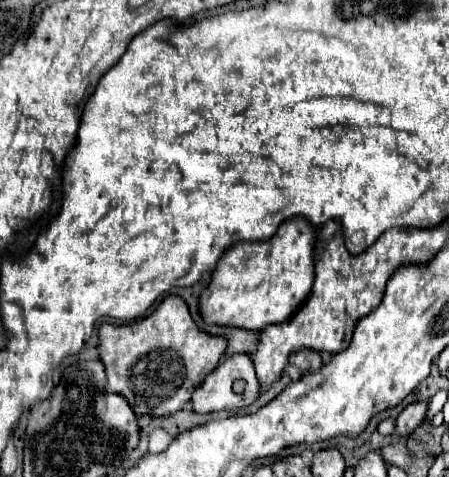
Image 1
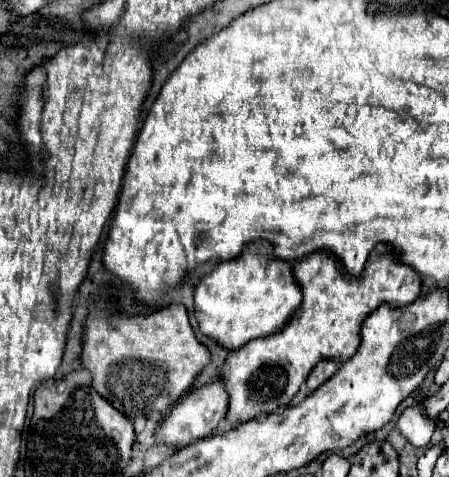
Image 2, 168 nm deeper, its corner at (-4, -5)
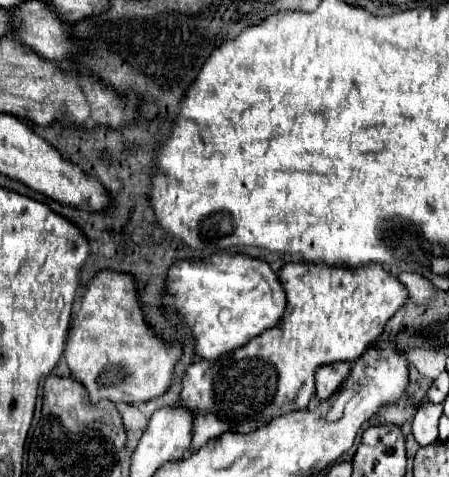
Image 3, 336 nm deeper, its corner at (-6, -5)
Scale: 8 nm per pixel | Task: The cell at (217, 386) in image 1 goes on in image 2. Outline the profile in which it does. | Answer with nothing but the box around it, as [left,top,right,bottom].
[156,380,228,448]

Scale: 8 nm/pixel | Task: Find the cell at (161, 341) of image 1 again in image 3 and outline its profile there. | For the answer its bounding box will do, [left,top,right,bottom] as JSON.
[64,270,182,404]

